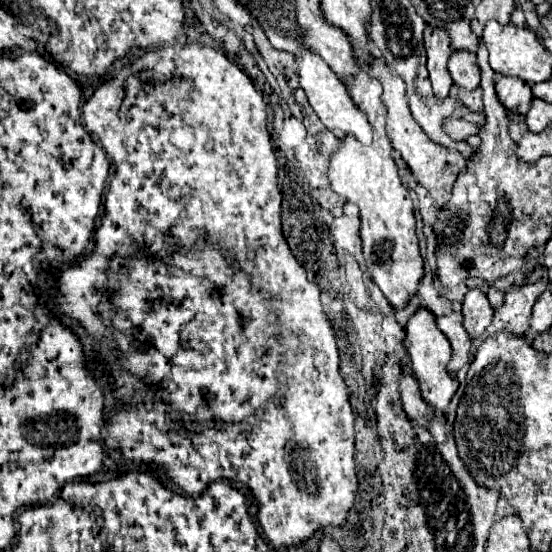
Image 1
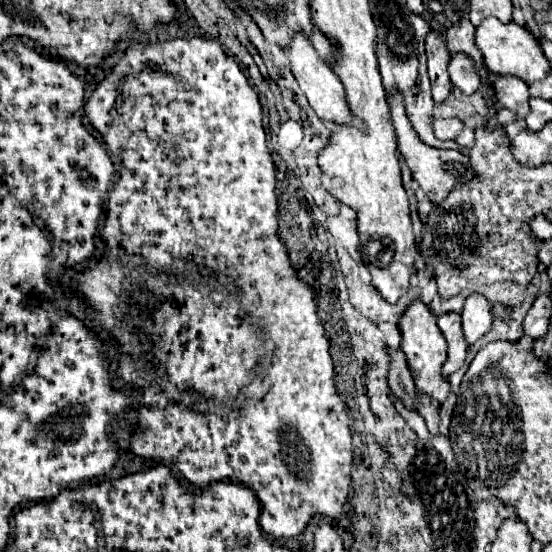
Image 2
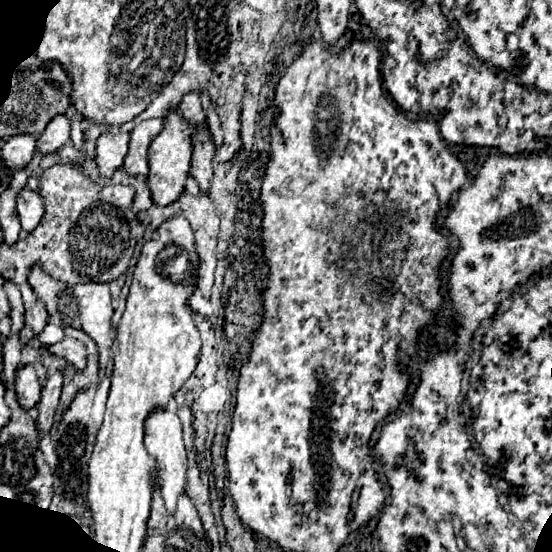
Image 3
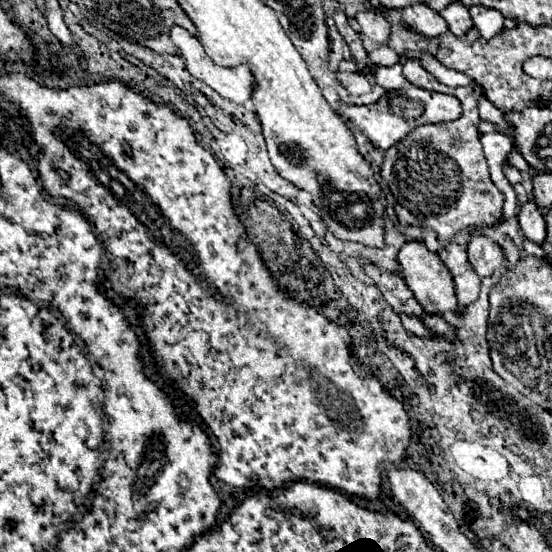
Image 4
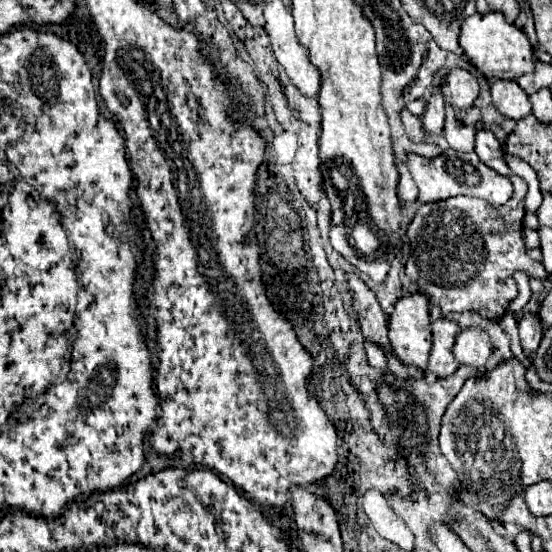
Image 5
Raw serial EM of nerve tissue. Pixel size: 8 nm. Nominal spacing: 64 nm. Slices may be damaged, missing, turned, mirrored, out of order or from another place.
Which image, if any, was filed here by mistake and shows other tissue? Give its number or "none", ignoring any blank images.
none

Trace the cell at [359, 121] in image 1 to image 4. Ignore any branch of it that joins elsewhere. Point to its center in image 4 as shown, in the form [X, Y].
[237, 86]

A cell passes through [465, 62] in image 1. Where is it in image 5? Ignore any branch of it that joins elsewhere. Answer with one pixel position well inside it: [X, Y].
[464, 87]

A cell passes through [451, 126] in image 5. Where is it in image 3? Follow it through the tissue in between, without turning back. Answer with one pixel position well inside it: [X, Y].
[51, 332]

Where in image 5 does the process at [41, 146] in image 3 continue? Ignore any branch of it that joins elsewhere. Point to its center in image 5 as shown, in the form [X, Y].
[531, 330]

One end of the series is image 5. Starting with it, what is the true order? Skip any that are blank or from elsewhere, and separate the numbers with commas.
5, 4, 3, 2, 1

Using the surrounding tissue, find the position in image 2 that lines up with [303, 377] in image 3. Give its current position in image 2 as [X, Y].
[212, 193]

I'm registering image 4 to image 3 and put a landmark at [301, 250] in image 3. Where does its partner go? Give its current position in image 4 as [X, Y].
[277, 312]

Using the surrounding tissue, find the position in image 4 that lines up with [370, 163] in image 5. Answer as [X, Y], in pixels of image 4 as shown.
[319, 135]

